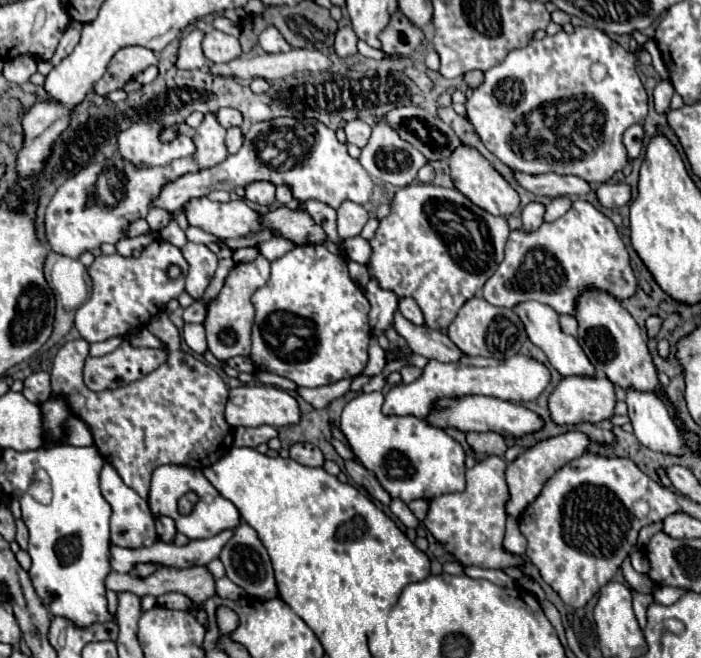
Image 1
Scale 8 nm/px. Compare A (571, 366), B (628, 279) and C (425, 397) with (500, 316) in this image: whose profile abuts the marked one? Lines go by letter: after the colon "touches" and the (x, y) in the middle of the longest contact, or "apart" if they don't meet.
A: touches (521, 322)
B: touches (494, 304)
C: touches (491, 357)

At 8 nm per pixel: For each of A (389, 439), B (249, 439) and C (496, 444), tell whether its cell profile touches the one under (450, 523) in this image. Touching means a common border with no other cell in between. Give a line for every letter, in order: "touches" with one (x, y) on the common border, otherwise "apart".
A: touches (455, 491)
B: apart
C: touches (493, 454)

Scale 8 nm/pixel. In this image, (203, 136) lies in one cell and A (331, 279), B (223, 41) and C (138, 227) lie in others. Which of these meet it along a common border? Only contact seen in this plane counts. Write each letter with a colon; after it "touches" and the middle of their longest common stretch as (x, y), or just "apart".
A: apart
B: apart
C: touches (130, 223)

